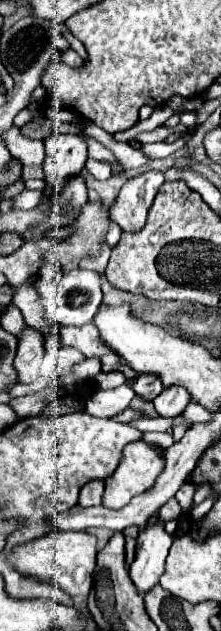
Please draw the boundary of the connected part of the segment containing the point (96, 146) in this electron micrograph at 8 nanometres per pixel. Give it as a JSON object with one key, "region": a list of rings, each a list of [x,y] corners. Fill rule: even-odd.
{"region":[[[85,137],[85,143],[87,143],[87,151],[89,151],[89,157],[91,157],[91,159],[113,163],[113,173],[119,173],[119,171],[121,171],[121,167],[117,167],[117,163],[115,163],[111,151],[107,151],[97,139],[93,139],[93,137]]]}

